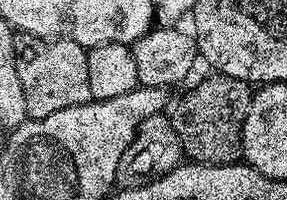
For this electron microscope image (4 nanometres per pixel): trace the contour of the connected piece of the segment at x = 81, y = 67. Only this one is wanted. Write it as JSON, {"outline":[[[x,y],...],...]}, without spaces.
{"outline":[[[20,34],[16,38],[16,67],[18,80],[22,80],[22,93],[26,96],[29,118],[50,116],[50,112],[62,112],[62,108],[74,108],[78,104],[93,101],[88,50],[74,40]]]}

